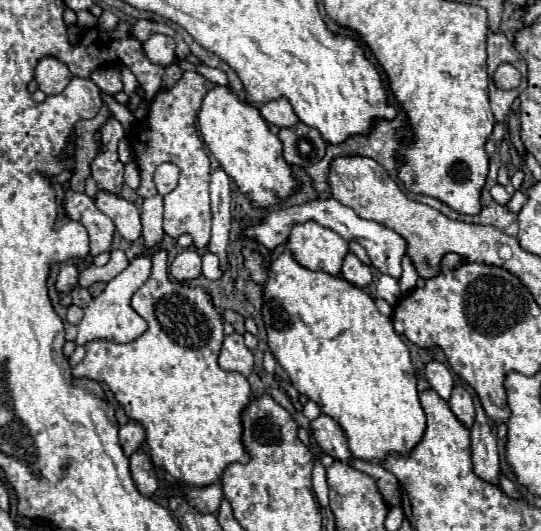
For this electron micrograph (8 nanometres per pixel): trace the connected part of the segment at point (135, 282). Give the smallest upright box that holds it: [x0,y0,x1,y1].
[75,253,151,345]

